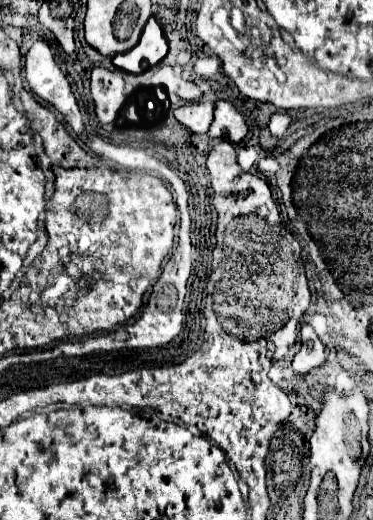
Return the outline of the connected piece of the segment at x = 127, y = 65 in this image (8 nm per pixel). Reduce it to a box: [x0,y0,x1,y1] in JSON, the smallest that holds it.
[112,17,168,73]

